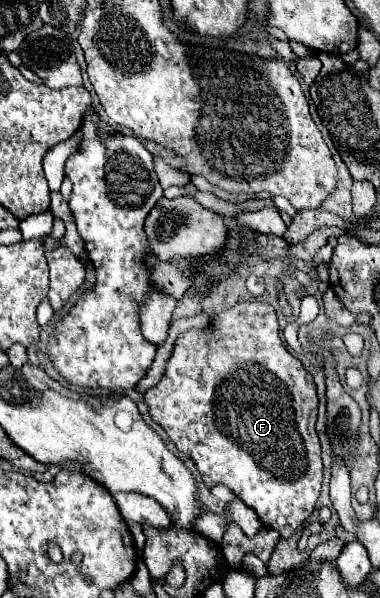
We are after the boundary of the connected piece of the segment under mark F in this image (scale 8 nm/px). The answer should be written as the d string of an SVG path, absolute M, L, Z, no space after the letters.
M240 302L234 308L212 316L210 324L204 330L192 328L192 330L180 334L178 340L176 340L174 352L172 352L172 356L170 356L170 360L166 364L164 378L154 388L150 388L144 394L144 402L148 406L148 412L150 412L152 420L156 424L160 424L164 428L164 432L170 436L170 440L174 442L174 446L196 464L196 468L198 468L206 488L214 488L216 484L228 486L246 506L256 510L256 514L260 516L260 520L262 520L262 524L266 528L278 530L282 538L290 538L296 532L296 528L312 514L312 510L316 506L316 500L320 496L320 486L322 486L320 440L318 440L318 434L314 430L314 424L316 424L316 406L318 406L316 384L312 380L312 374L302 366L302 362L298 358L294 358L284 348L284 342L278 336L276 312L272 310L270 304L266 304L266 302Z

